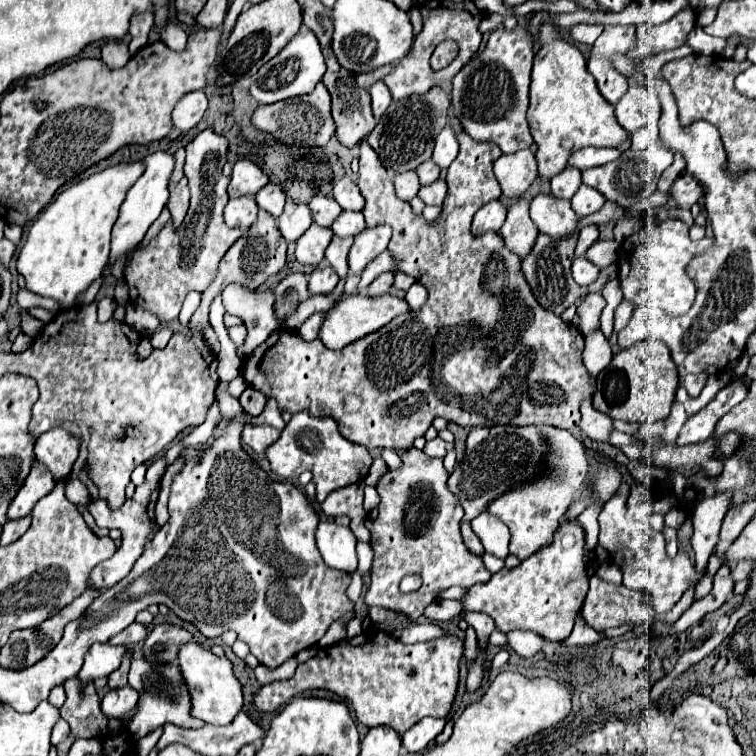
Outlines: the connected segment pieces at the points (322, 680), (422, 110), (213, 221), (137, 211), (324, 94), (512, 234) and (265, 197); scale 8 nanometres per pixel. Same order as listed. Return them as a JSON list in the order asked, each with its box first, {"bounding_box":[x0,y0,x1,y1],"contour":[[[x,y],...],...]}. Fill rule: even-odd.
[{"bounding_box":[255,629,463,735],"contour":[[[375,629],[355,639],[321,649],[315,657],[301,663],[291,679],[263,685],[255,695],[255,705],[261,711],[277,711],[307,689],[327,689],[347,699],[365,727],[389,725],[403,735],[427,715],[449,715],[457,693],[461,655],[463,641],[457,635],[407,645],[393,635]]]},{"bounding_box":[369,87,451,173],"contour":[[[433,87],[425,95],[411,95],[401,101],[393,101],[389,111],[379,119],[375,129],[369,135],[369,145],[377,151],[385,169],[393,169],[395,173],[405,173],[417,169],[421,163],[431,159],[435,137],[447,125],[447,111],[451,107],[449,93],[441,87]]]},{"bounding_box":[127,129,241,325],"contour":[[[205,129],[199,133],[187,147],[185,161],[185,177],[189,177],[191,189],[191,207],[183,227],[175,229],[171,223],[161,229],[161,233],[151,239],[149,247],[139,251],[127,273],[127,285],[131,293],[131,303],[159,317],[161,325],[177,319],[181,313],[183,299],[189,291],[205,291],[215,275],[219,261],[227,253],[227,249],[241,237],[241,231],[235,227],[227,227],[223,221],[223,209],[229,201],[227,185],[230,178],[221,173],[227,157],[227,139],[213,129]]]},{"bounding_box":[105,149,175,277],"contour":[[[161,149],[161,151],[155,151],[151,155],[147,155],[143,159],[143,165],[145,165],[145,171],[143,175],[137,179],[137,183],[127,191],[127,197],[121,205],[121,213],[119,213],[119,219],[113,227],[113,251],[109,255],[109,265],[105,269],[105,277],[111,273],[115,261],[119,257],[125,257],[133,247],[137,247],[137,243],[143,239],[143,235],[147,233],[149,225],[159,217],[159,213],[163,211],[163,207],[167,205],[167,199],[169,199],[169,177],[175,169],[175,157],[173,153]]]},{"bounding_box":[251,83,335,145],"contour":[[[319,83],[315,87],[313,93],[301,97],[301,99],[289,99],[289,101],[277,101],[271,105],[261,105],[253,111],[251,115],[251,125],[257,131],[269,133],[273,135],[277,141],[285,143],[285,145],[321,145],[319,143],[319,135],[327,135],[327,143],[329,139],[335,135],[335,121],[331,117],[331,95],[327,91],[327,87],[323,83]]]},{"bounding_box":[501,199,539,259],"contour":[[[519,199],[515,205],[507,211],[507,221],[501,227],[501,237],[509,251],[525,259],[531,253],[531,247],[535,245],[539,237],[539,229],[529,217],[529,203]]]},{"bounding_box":[257,183,285,217],"contour":[[[267,183],[259,193],[257,193],[257,205],[265,211],[269,211],[273,217],[279,217],[285,207],[285,193],[281,191],[279,185]]]}]

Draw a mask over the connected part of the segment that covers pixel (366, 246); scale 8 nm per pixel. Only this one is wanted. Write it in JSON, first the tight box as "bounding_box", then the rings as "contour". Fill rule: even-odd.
{"bounding_box":[349,225,391,275],"contour":[[[379,225],[375,229],[363,229],[349,251],[349,269],[359,275],[367,263],[371,263],[377,255],[381,255],[391,239],[391,227]]]}

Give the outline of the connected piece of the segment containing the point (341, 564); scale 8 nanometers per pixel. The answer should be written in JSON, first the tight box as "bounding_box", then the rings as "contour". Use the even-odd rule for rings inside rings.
{"bounding_box":[317,521,357,573],"contour":[[[335,521],[319,523],[317,547],[329,567],[353,573],[357,569],[355,545],[357,545],[357,539],[349,527],[341,527]]]}

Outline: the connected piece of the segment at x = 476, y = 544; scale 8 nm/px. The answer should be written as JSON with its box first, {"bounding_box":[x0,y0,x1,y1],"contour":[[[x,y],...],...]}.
{"bounding_box":[461,523,483,555],"contour":[[[463,523],[463,525],[461,525],[461,533],[463,533],[463,541],[465,541],[467,549],[469,549],[473,555],[483,555],[483,545],[481,545],[479,537],[473,533],[473,529],[471,529],[469,523]]]}

